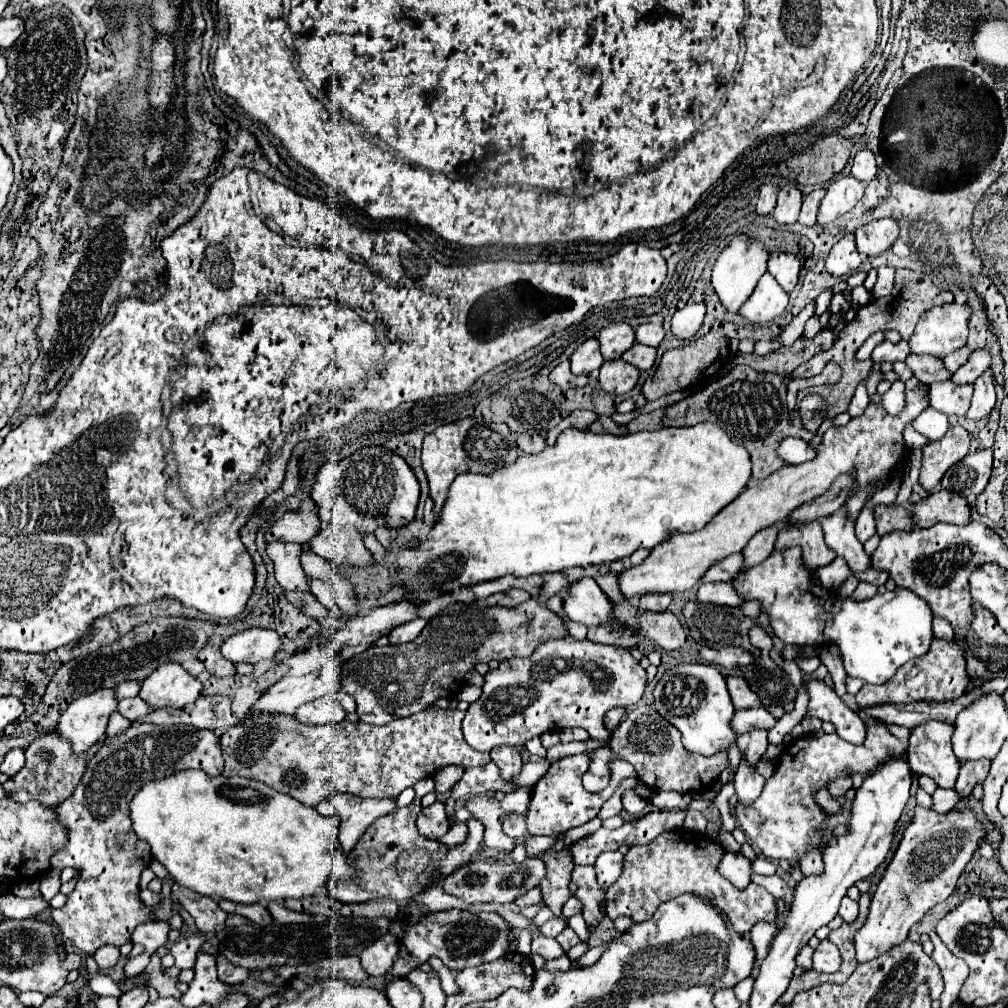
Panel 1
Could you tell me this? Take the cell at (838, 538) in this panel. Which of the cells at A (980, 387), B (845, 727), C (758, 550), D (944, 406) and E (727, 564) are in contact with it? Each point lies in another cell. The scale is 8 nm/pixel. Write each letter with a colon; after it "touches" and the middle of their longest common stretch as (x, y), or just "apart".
A: apart
B: apart
C: apart
D: apart
E: apart

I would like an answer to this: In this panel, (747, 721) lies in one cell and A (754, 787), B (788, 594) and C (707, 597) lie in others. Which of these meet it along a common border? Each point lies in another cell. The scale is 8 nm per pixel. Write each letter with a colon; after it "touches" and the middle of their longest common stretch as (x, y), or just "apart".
A: apart
B: apart
C: apart

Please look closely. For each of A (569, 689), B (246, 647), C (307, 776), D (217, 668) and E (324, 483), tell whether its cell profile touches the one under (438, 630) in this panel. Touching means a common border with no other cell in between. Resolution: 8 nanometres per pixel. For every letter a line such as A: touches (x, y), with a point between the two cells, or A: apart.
A: touches (535, 649)
B: apart
C: touches (394, 719)
D: apart
E: apart

